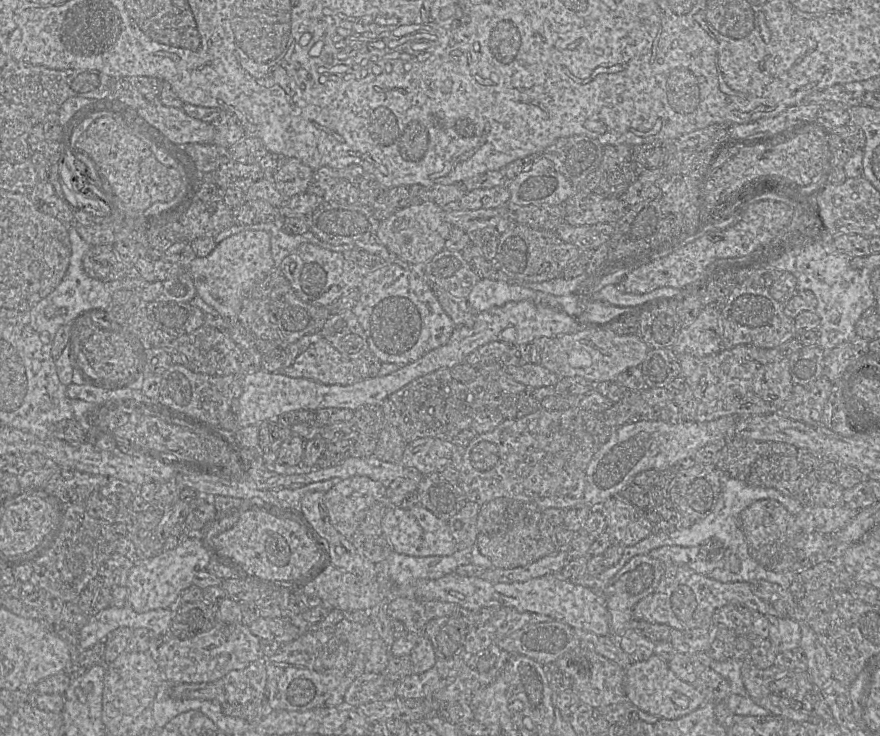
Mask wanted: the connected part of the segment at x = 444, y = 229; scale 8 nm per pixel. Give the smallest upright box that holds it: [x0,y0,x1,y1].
[376,202,453,267]

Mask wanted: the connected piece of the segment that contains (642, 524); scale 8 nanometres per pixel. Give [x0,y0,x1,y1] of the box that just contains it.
[598,495,653,547]

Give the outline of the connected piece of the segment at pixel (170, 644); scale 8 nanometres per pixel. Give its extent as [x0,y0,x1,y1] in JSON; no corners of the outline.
[154,623,264,683]

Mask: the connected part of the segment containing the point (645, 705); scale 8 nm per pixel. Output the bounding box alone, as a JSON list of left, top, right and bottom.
[625,654,706,719]

